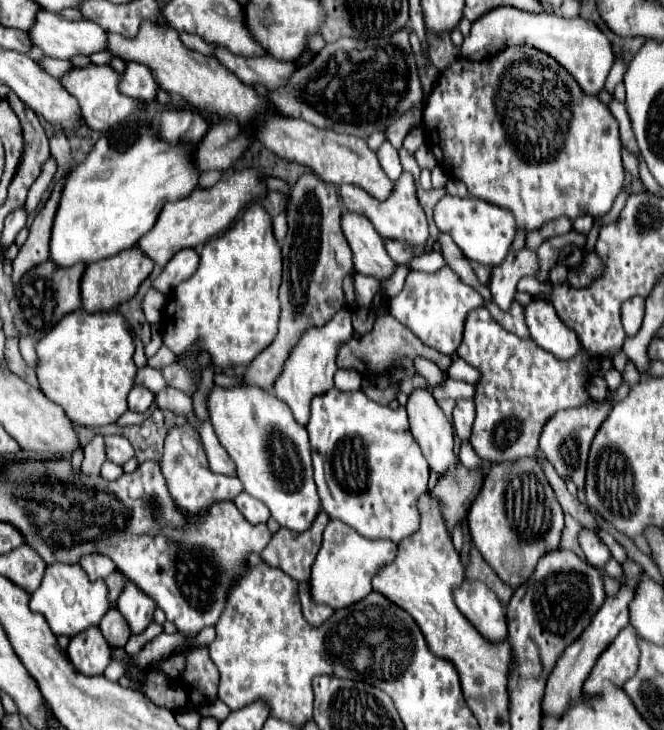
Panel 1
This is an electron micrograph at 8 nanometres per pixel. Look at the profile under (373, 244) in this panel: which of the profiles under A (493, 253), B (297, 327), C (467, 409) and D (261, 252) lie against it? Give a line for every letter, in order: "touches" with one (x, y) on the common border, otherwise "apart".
A: apart
B: touches (346, 241)
C: apart
D: apart

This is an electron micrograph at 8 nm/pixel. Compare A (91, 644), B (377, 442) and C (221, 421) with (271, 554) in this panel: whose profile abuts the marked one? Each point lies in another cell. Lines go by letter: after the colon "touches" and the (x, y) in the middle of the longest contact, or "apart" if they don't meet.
A: apart
B: touches (326, 513)
C: touches (303, 531)

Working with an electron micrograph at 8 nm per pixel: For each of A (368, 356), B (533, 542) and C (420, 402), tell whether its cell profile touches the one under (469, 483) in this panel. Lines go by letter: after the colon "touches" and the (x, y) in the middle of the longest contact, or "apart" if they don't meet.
A: apart
B: touches (476, 496)
C: touches (449, 471)

